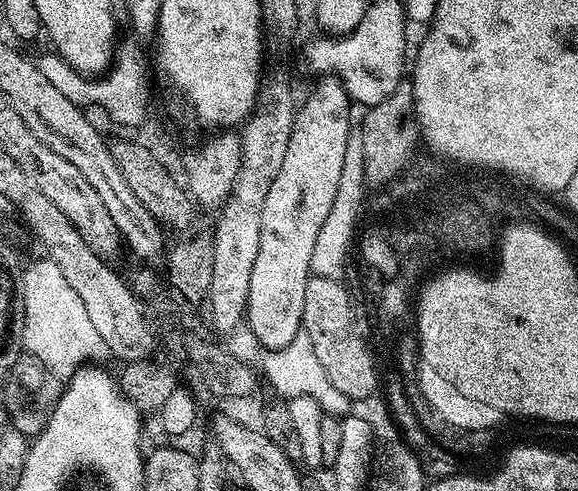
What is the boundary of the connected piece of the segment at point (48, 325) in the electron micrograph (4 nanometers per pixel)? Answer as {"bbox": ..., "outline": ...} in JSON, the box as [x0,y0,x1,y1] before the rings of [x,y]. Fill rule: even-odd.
{"bbox":[19,258,106,382],"outline":[[[48,258],[24,265],[19,276],[19,295],[21,297],[21,347],[28,355],[43,362],[58,380],[65,382],[92,356],[104,353],[106,347],[99,338],[99,330],[91,326],[91,317],[83,307],[79,294],[71,290],[63,270]]]}

